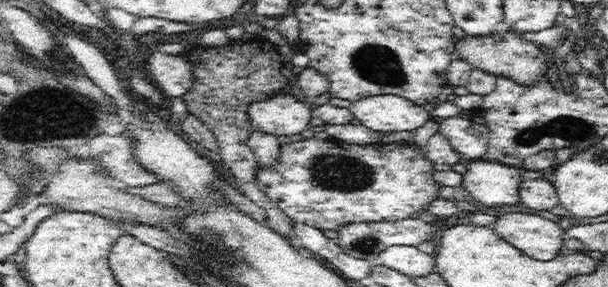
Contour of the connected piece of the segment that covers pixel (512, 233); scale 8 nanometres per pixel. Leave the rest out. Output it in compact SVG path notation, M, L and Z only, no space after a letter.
M522 212L497 214L497 218L491 228L526 256L549 261L559 255L566 233L557 222Z

